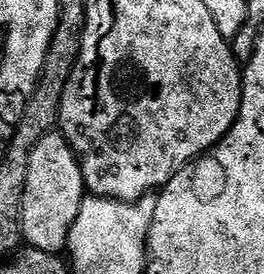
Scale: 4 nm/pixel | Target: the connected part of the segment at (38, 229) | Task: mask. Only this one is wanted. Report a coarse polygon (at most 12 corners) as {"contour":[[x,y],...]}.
{"contour":[[59,131],[30,154],[23,240],[63,254],[85,196]]}

